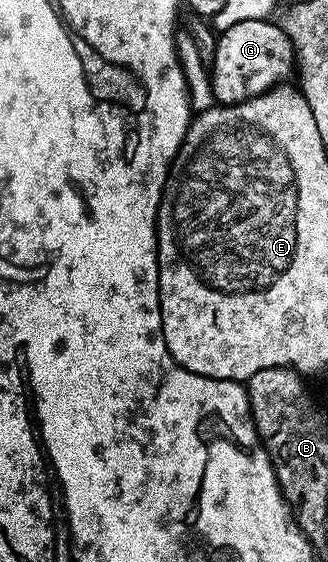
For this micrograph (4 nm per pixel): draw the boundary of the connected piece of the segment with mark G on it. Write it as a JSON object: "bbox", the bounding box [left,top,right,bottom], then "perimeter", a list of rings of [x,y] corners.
{"bbox":[210,18,294,106],"perimeter":[[[267,18],[243,20],[228,27],[216,39],[216,51],[210,54],[212,98],[217,103],[233,106],[265,94],[281,85],[288,73],[294,70],[292,41],[286,36],[283,25]]]}

